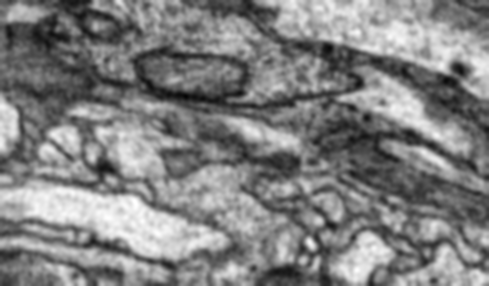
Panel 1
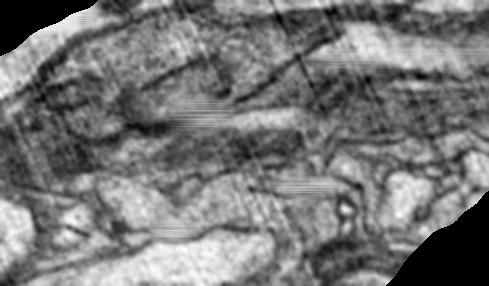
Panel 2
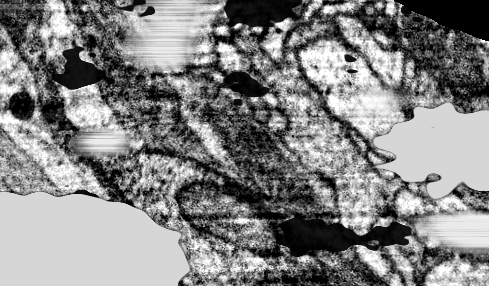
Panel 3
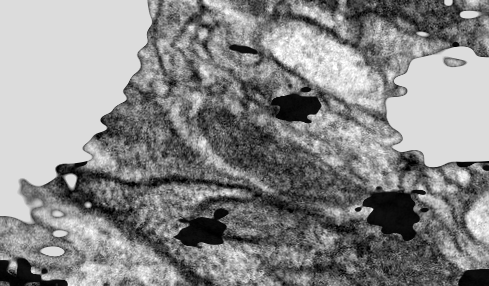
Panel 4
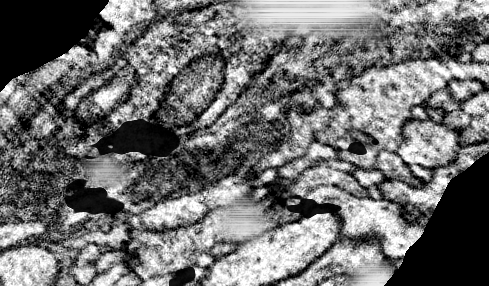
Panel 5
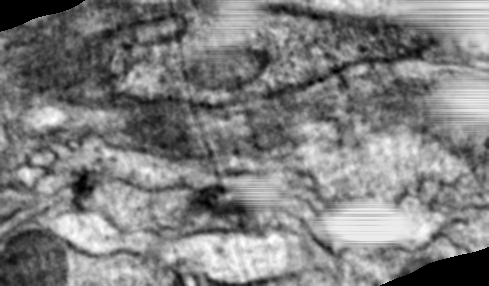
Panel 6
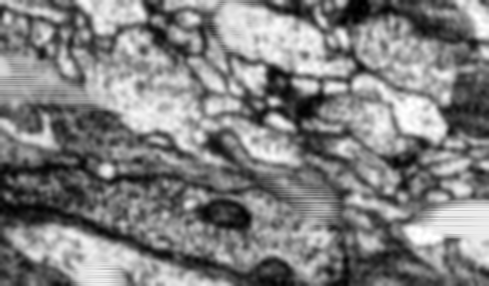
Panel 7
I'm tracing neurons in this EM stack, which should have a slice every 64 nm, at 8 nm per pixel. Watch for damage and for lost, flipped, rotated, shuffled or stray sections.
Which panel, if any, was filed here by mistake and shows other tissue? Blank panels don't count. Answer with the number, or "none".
none

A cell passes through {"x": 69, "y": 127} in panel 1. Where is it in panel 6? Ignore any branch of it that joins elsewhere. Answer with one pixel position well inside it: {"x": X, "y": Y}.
{"x": 42, "y": 157}

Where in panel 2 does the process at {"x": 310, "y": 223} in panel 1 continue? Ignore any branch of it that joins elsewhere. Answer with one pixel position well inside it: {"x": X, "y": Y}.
{"x": 326, "y": 187}

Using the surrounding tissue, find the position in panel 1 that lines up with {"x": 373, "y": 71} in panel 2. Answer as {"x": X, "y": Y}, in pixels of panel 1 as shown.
{"x": 398, "y": 129}

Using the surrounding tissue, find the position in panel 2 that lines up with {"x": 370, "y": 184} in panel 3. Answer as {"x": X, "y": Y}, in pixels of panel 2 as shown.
{"x": 134, "y": 218}

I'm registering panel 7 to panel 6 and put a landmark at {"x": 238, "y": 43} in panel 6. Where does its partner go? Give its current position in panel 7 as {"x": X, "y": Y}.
{"x": 213, "y": 235}

